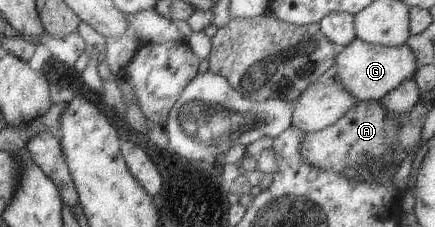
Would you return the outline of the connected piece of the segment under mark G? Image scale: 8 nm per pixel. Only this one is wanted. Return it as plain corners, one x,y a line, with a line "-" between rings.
355,38
334,61
336,79
356,101
379,101
387,92
394,90
401,82
414,79
419,67
413,52
405,45
387,47
373,45

